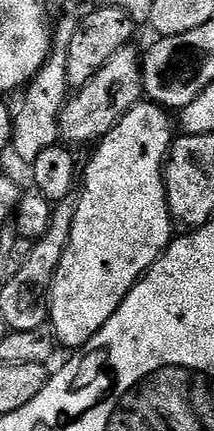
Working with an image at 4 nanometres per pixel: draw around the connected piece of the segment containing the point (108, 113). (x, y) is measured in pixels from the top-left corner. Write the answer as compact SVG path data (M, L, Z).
M134 45L123 46L80 90L67 98L59 114L59 136L64 143L98 143L144 97L141 54Z

